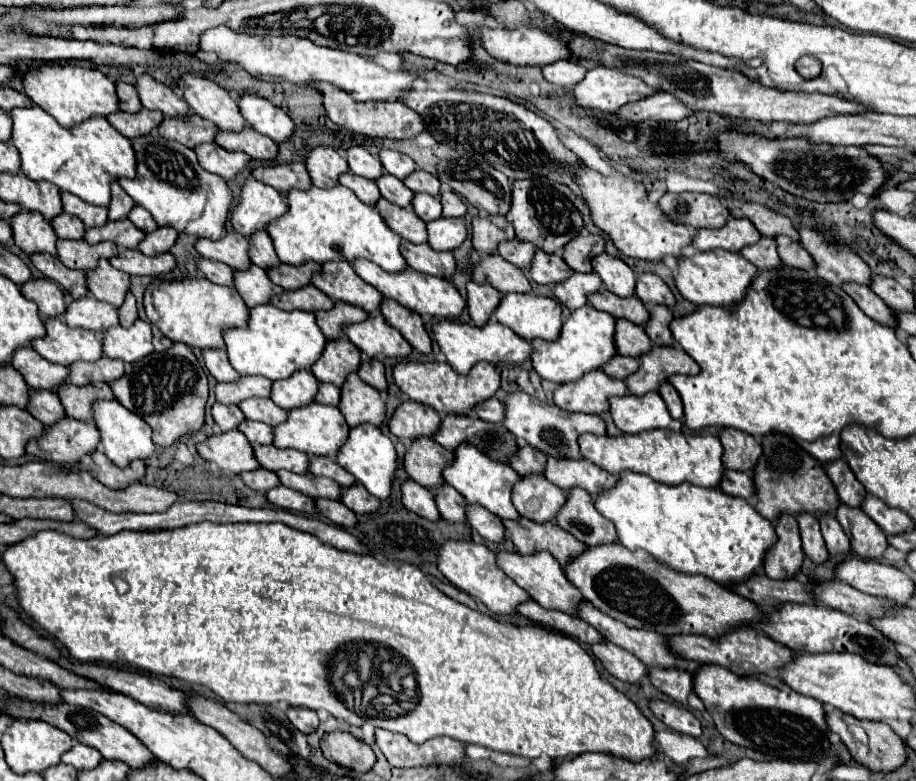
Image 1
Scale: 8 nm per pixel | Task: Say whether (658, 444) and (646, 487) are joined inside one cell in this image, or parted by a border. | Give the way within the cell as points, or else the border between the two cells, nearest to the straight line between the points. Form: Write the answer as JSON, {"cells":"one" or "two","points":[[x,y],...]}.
{"cells":"two","points":[[616,476],[624,473],[626,470],[631,470],[640,474],[647,474],[656,482],[662,482],[662,484],[675,486],[686,481],[703,487]]}

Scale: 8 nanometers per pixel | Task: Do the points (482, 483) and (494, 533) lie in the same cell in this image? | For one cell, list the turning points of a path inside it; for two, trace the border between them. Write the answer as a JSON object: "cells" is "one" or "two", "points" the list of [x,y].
{"cells":"two","points":[[467,503],[480,504],[481,507],[486,508],[486,510],[492,512],[493,515],[499,516],[501,519],[503,519]]}

